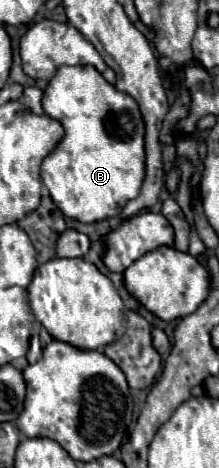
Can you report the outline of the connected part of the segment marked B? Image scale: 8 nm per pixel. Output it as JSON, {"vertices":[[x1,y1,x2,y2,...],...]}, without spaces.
{"vertices":[[78,65,60,67,56,71,42,95,42,107,44,113,60,121,66,131,56,149,40,165,42,183,48,187,56,207,66,217,82,223,94,223,108,217,116,217,124,209,124,205,140,193,146,173,144,121,138,103,128,93,120,93,114,85,102,79,102,75,92,65]]}

